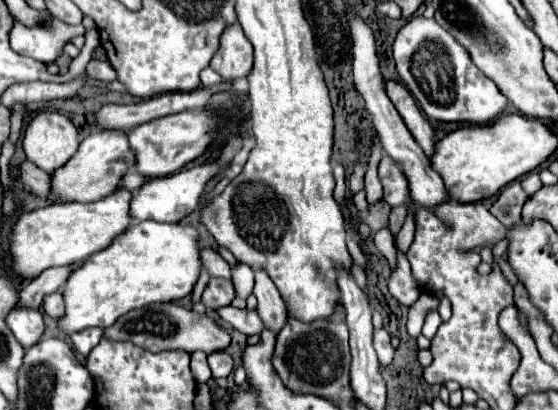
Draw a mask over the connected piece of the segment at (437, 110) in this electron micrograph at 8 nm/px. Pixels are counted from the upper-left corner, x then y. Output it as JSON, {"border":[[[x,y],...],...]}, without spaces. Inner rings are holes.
{"border":[[[415,16],[405,24],[395,38],[393,58],[405,86],[431,120],[489,124],[507,108],[509,100],[489,78],[479,78],[481,72],[471,64],[467,50],[435,20]]]}

